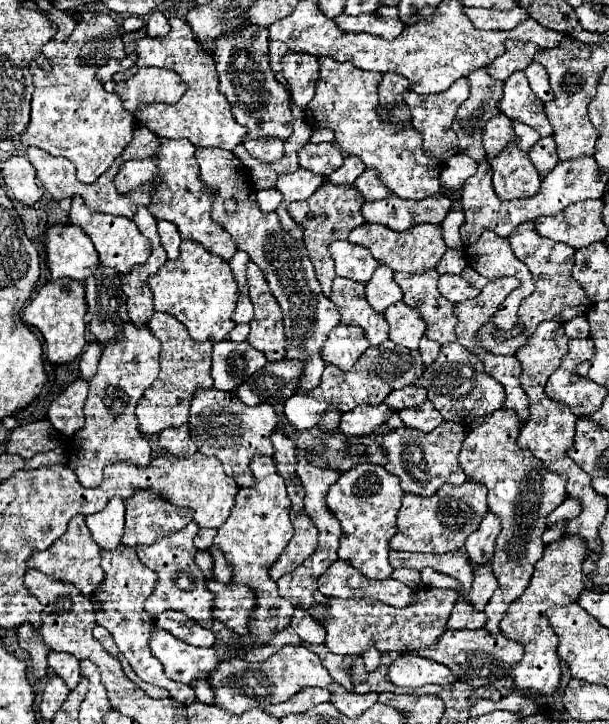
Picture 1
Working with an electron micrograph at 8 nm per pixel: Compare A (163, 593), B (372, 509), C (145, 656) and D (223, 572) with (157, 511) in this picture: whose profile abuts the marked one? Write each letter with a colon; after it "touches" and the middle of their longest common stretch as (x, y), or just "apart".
A: touches (165, 535)
B: apart
C: touches (127, 545)
D: apart

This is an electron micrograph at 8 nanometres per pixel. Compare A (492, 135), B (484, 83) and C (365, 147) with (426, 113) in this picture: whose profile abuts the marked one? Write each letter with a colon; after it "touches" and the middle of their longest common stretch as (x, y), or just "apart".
A: apart
B: touches (456, 112)
C: touches (423, 147)

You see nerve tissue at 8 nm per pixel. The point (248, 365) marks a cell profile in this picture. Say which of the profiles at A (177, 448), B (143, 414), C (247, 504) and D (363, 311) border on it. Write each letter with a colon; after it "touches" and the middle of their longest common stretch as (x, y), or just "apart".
A: apart
B: touches (211, 365)
C: apart
D: apart

